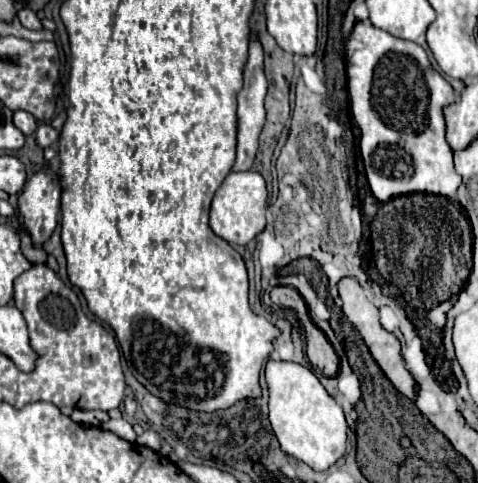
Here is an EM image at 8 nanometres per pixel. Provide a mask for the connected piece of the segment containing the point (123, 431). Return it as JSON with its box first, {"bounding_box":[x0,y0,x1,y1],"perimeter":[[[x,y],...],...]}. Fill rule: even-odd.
{"bounding_box":[101,418,137,442],"perimeter":[[[125,418],[109,420],[109,422],[101,424],[101,428],[103,428],[103,430],[109,430],[109,432],[113,432],[113,434],[117,434],[119,438],[123,438],[123,440],[127,440],[127,442],[135,442],[135,438],[137,438],[135,432],[133,432],[131,422],[125,420]]]}

